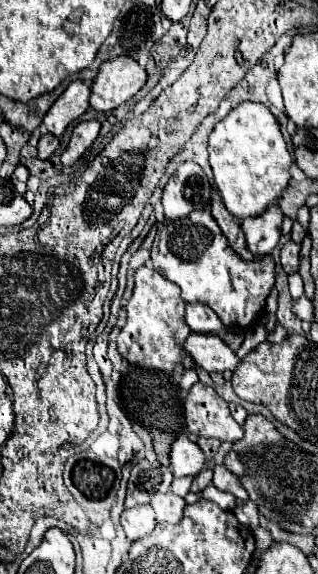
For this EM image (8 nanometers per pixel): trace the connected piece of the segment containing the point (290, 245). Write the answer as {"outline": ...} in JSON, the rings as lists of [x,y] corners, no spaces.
{"outline":[[[287,241],[281,249],[281,265],[285,273],[293,273],[299,267],[299,245],[293,241]]]}

